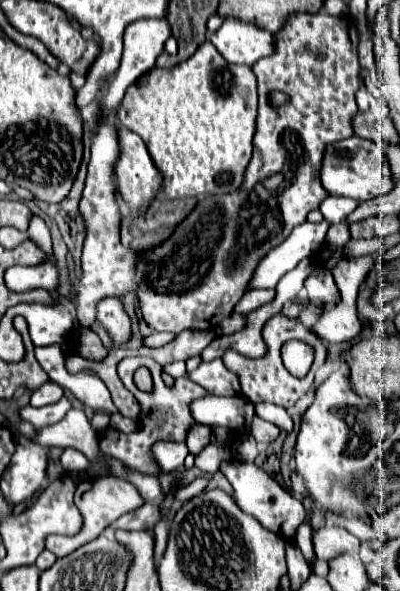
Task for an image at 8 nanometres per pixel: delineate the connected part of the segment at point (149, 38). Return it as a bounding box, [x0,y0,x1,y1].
[97,18,171,116]

